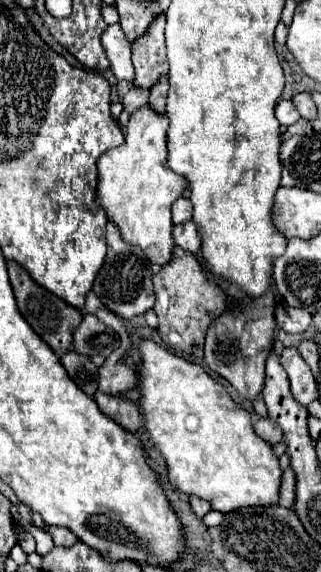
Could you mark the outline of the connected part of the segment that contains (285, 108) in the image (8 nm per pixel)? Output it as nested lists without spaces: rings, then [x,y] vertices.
[[[280,101],[276,105],[276,119],[280,121],[280,125],[292,125],[300,119],[300,113],[292,105],[292,101]]]

